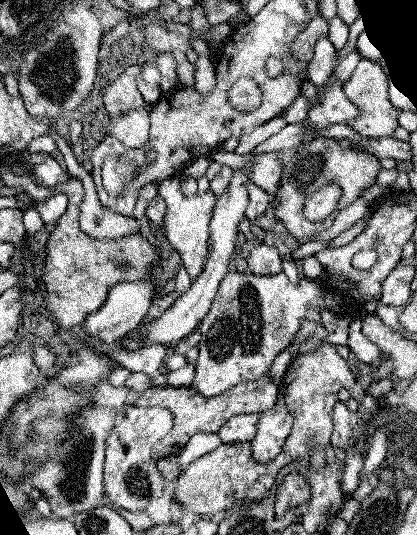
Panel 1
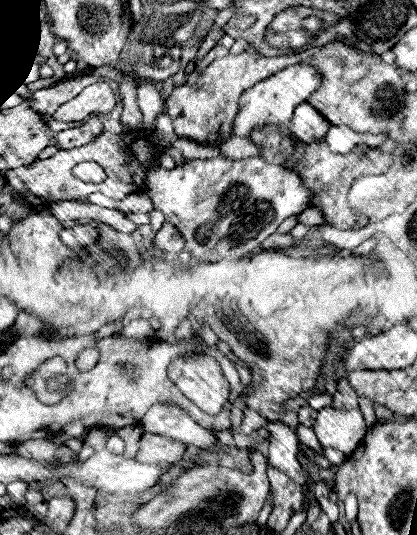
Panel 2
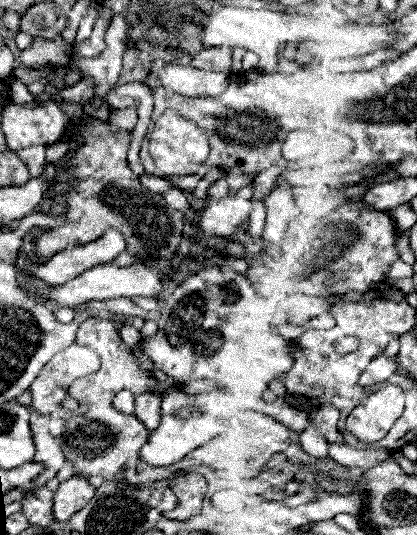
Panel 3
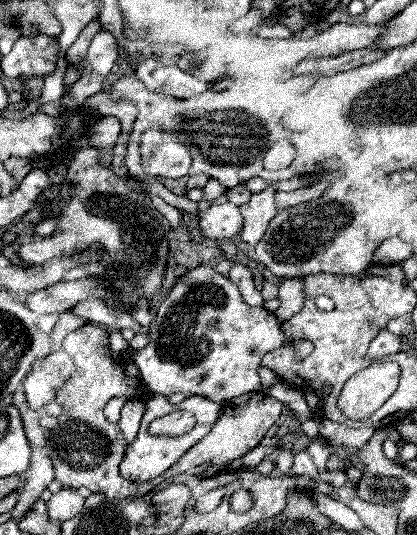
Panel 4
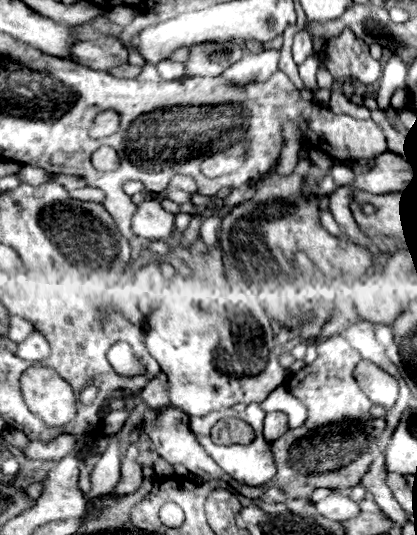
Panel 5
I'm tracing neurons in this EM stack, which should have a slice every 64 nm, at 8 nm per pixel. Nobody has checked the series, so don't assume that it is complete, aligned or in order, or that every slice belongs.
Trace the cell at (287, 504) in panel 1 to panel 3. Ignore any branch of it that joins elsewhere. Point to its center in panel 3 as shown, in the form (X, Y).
(189, 488)

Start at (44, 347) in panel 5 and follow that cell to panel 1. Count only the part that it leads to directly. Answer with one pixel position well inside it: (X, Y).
(395, 292)

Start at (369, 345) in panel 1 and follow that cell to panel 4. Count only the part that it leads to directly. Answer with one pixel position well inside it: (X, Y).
(310, 428)

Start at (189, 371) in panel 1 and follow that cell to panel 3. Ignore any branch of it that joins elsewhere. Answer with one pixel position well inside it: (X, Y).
(130, 335)

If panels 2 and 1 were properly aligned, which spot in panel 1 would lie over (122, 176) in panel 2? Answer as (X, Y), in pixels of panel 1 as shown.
(340, 279)

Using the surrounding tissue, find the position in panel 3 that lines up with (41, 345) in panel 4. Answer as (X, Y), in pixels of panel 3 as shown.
(53, 342)

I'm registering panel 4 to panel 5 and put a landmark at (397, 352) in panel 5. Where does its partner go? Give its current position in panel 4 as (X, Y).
(27, 344)

